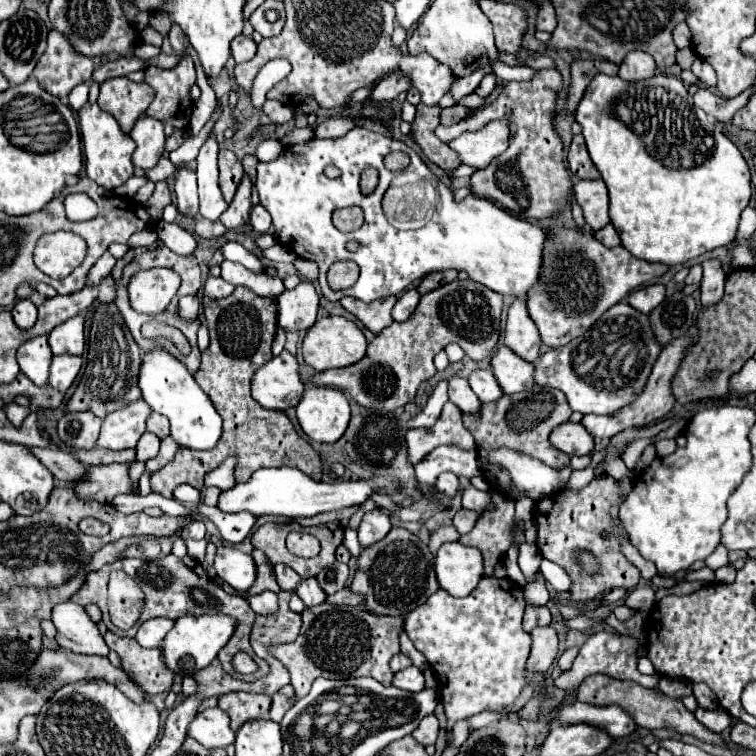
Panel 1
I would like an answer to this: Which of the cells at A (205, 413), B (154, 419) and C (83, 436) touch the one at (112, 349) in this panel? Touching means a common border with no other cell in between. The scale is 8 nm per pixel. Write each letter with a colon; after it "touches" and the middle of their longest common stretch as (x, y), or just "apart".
A: touches (138, 376)
B: apart
C: touches (86, 410)

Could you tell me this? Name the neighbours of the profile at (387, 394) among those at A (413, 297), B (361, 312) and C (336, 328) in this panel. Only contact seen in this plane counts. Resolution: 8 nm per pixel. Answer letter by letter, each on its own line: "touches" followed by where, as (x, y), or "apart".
A: touches (411, 313)
B: touches (384, 328)
C: touches (347, 365)

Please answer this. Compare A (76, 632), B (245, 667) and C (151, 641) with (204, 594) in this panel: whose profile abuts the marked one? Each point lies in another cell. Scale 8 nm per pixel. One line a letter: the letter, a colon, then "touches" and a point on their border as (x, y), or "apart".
A: touches (76, 603)
B: touches (237, 653)
C: touches (162, 616)

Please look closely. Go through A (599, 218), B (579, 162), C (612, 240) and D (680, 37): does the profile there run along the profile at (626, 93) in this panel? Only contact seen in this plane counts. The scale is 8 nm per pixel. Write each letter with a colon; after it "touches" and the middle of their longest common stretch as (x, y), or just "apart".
A: touches (608, 198)
B: touches (590, 156)
C: touches (616, 232)
D: apart

